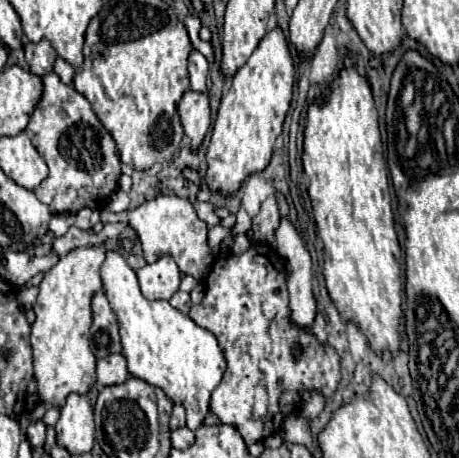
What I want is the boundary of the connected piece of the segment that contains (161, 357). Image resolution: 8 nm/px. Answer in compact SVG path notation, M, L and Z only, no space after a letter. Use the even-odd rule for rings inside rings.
M109 249L105 253L101 281L119 323L123 345L121 353L127 359L129 373L151 385L181 385L175 391L175 401L185 405L187 427L195 431L209 411L211 389L205 385L219 385L225 373L225 357L215 335L193 323L185 313L171 307L169 301L147 301L141 295L135 271L117 249Z

